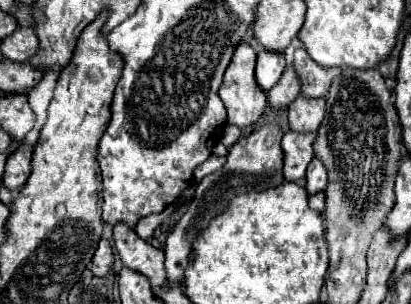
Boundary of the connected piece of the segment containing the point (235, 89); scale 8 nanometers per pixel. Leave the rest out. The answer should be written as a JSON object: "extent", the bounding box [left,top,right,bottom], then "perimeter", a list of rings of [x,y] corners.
{"extent":[218,41,268,127],"perimeter":[[[242,41],[242,45],[234,49],[234,57],[224,73],[224,81],[218,91],[228,111],[228,123],[238,127],[256,123],[268,103],[266,93],[254,83],[254,65],[256,51],[250,43]]]}

